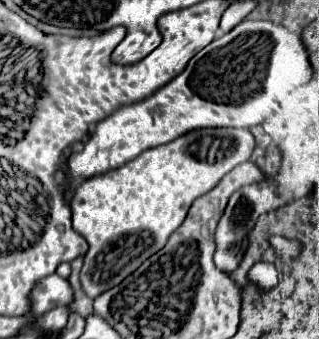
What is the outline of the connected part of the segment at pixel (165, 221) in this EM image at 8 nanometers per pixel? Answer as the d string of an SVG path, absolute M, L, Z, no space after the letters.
M199 128L199 130L191 130L185 136L179 136L167 144L141 152L137 158L133 158L131 162L127 162L125 166L121 166L117 170L111 170L101 176L93 176L93 178L85 180L71 198L73 228L89 244L89 252L85 254L85 262L83 262L83 268L79 274L83 292L89 298L97 298L99 294L121 284L149 256L159 252L165 246L167 238L183 224L193 200L199 198L201 194L209 192L229 170L247 162L253 148L255 148L255 140L249 130Z

